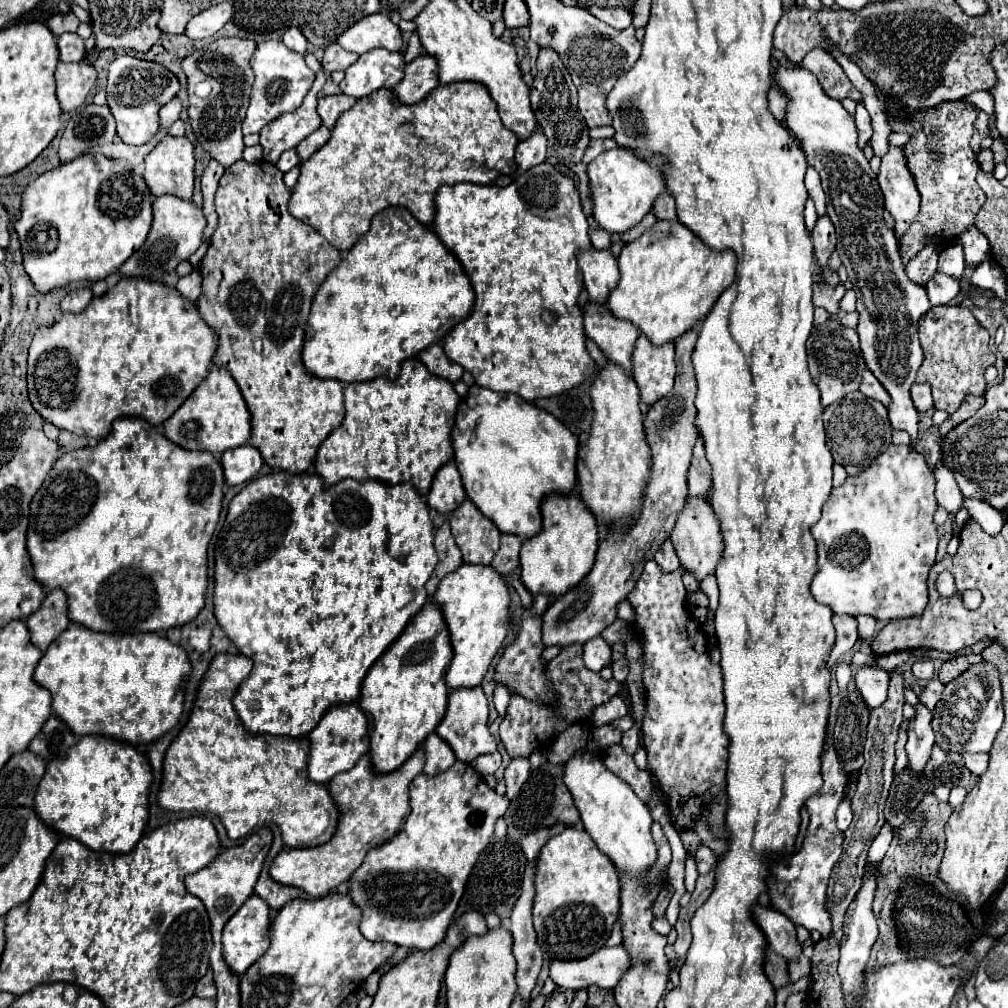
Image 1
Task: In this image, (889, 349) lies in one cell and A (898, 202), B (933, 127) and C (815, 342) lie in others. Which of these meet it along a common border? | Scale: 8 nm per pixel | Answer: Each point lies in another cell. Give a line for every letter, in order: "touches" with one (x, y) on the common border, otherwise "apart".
A: touches (880, 190)
B: touches (899, 256)
C: touches (860, 348)

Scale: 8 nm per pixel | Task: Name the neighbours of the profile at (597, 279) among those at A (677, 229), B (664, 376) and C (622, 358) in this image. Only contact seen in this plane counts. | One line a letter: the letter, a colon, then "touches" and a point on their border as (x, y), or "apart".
A: touches (618, 281)
B: apart
C: touches (597, 302)

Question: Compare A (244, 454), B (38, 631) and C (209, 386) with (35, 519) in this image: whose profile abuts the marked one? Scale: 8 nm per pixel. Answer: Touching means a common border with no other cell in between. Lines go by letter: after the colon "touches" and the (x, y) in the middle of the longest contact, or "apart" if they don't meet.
A: touches (222, 470)
B: touches (66, 598)
C: touches (187, 448)

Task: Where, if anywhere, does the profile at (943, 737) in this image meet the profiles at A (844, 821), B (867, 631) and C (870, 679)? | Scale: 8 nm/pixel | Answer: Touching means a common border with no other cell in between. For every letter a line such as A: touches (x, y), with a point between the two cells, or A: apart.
A: apart
B: apart
C: apart

